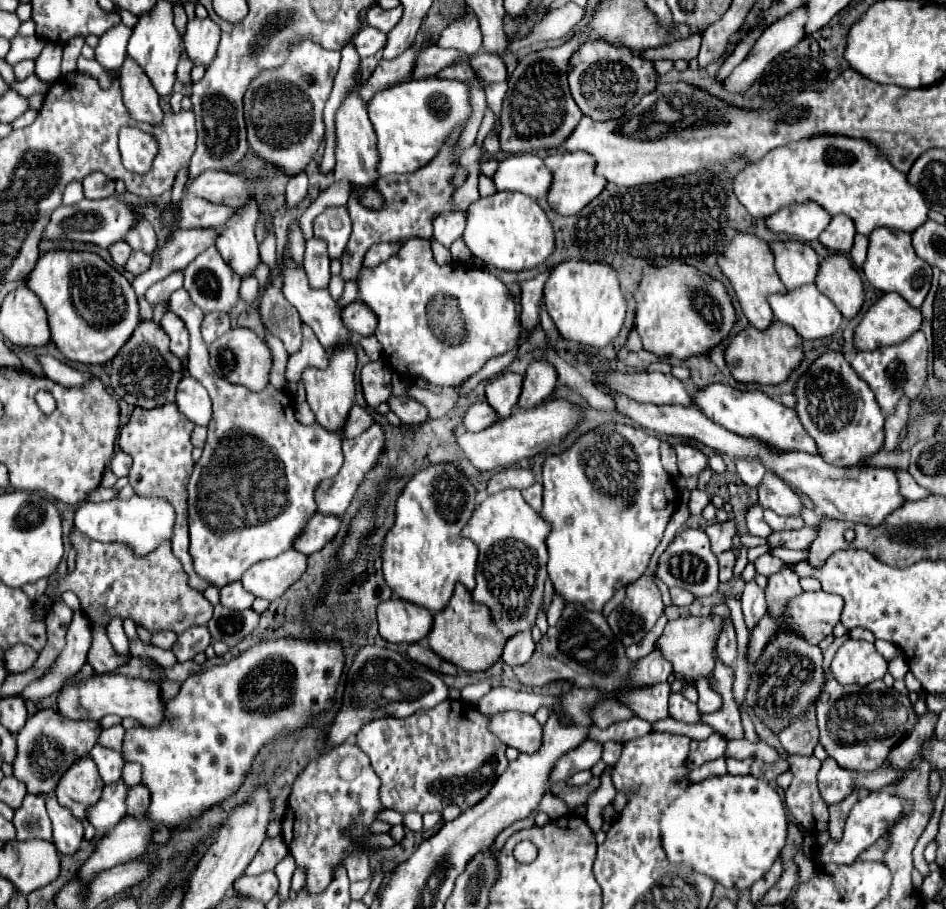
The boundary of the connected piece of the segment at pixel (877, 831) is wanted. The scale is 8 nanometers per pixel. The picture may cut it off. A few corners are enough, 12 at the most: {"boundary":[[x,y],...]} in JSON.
{"boundary":[[890,789],[852,807],[842,839],[814,853],[820,863],[854,863],[912,811]]}

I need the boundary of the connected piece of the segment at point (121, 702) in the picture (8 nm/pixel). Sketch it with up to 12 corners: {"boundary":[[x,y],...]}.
{"boundary":[[118,673],[62,687],[68,719],[134,717],[158,727],[160,683]]}

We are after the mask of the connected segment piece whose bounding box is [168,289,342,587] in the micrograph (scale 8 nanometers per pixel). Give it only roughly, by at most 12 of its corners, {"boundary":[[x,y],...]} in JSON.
{"boundary":[[184,289],[188,373],[212,397],[190,555],[224,587],[294,549],[340,437],[288,389],[220,379]]}

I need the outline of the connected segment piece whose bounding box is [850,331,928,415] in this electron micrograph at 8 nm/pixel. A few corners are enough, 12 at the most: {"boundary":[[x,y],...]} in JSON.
{"boundary":[[916,331],[894,347],[858,351],[854,371],[884,415],[926,381],[928,345]]}

